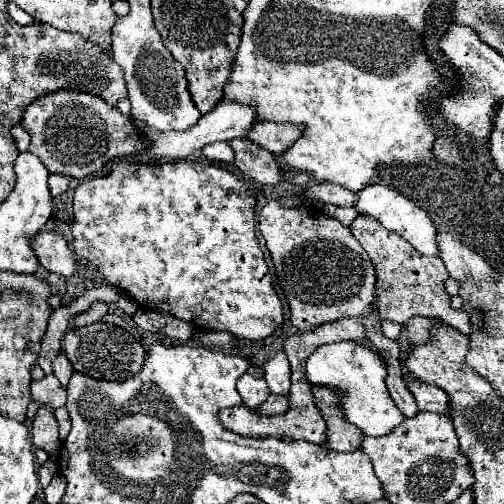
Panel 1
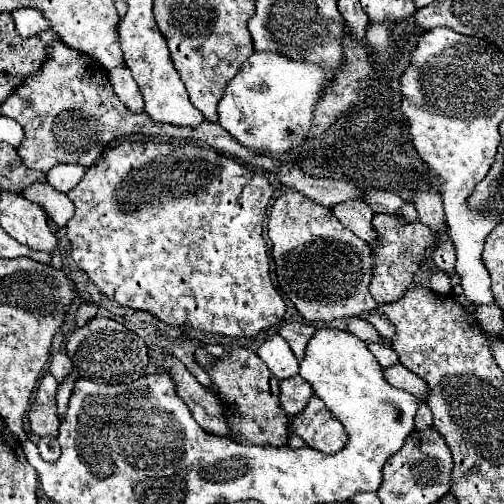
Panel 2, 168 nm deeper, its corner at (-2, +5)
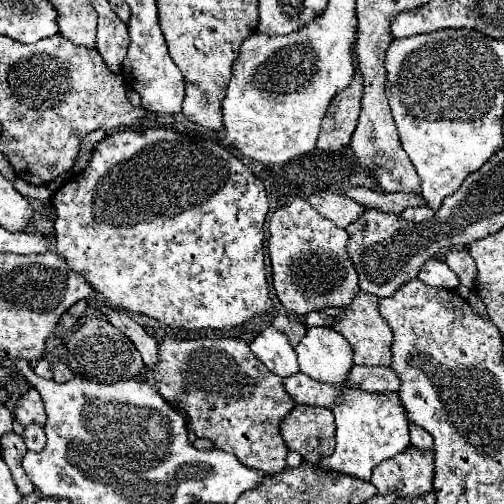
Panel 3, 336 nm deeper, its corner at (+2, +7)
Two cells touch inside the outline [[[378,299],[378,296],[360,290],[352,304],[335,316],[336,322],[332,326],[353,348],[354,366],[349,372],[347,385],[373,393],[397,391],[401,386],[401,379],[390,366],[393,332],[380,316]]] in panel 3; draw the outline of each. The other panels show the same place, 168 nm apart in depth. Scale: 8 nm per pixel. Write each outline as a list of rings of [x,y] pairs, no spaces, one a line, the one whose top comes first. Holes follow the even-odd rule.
[[[360,290],[352,300],[352,304],[343,308],[341,313],[335,316],[336,322],[333,330],[352,345],[354,365],[359,366],[390,366],[392,360],[393,332],[378,311],[378,296]]]
[[[354,365],[347,385],[373,393],[390,392],[399,390],[401,379],[391,366]]]

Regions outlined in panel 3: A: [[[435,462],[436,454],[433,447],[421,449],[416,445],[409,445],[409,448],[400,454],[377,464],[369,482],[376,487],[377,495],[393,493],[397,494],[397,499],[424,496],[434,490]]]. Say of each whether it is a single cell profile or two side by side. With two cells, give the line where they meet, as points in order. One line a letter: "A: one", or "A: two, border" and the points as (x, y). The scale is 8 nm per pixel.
A: one

